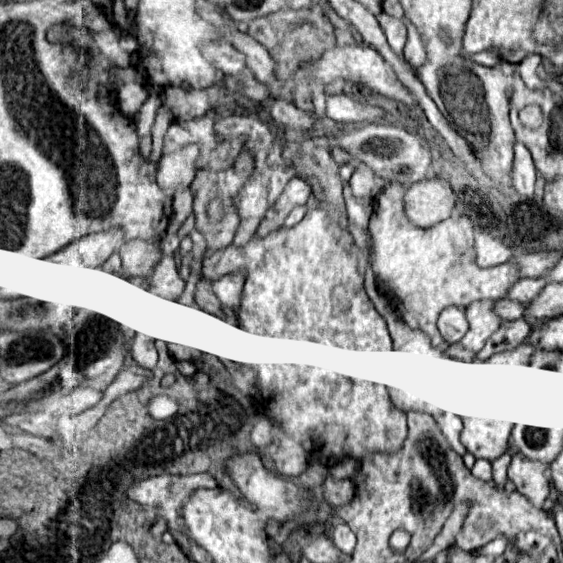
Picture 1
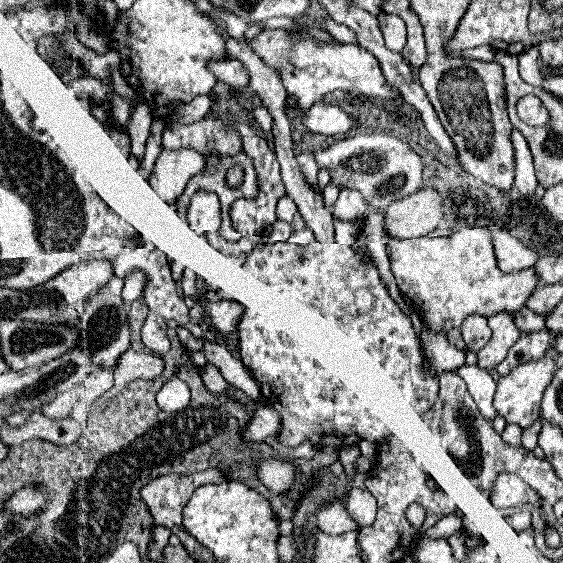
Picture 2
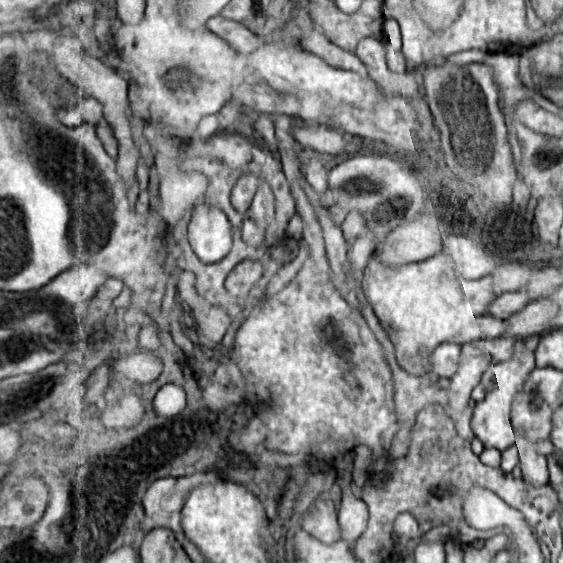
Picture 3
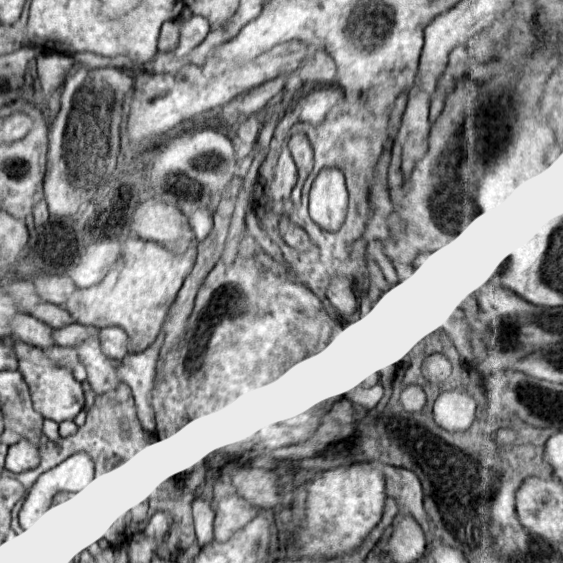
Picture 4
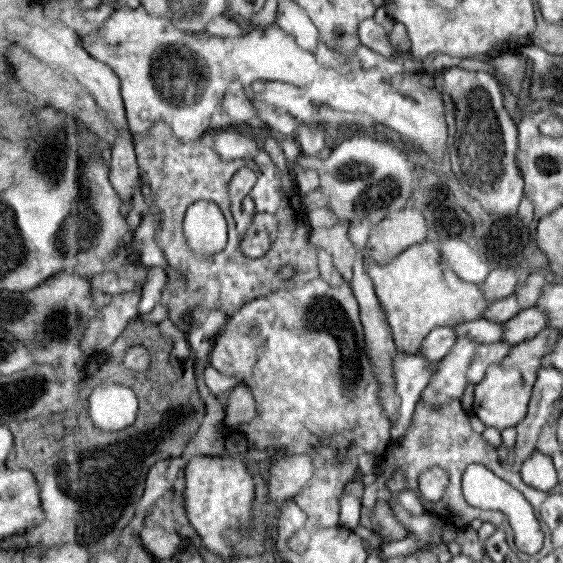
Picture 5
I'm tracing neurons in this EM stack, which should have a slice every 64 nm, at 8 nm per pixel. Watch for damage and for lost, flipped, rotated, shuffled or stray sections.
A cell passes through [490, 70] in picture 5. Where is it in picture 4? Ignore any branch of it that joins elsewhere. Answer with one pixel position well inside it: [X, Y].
[54, 101]

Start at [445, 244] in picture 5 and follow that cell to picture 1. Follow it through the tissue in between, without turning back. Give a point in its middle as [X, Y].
[491, 251]

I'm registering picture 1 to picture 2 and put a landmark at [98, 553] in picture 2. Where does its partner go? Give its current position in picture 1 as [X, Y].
[91, 551]

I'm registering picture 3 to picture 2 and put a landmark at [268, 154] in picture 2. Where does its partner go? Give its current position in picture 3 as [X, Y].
[277, 173]

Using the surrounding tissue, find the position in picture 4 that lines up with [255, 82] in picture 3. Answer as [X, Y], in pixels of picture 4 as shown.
[304, 38]

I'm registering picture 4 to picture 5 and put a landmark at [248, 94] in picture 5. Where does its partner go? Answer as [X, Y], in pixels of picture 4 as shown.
[303, 52]

